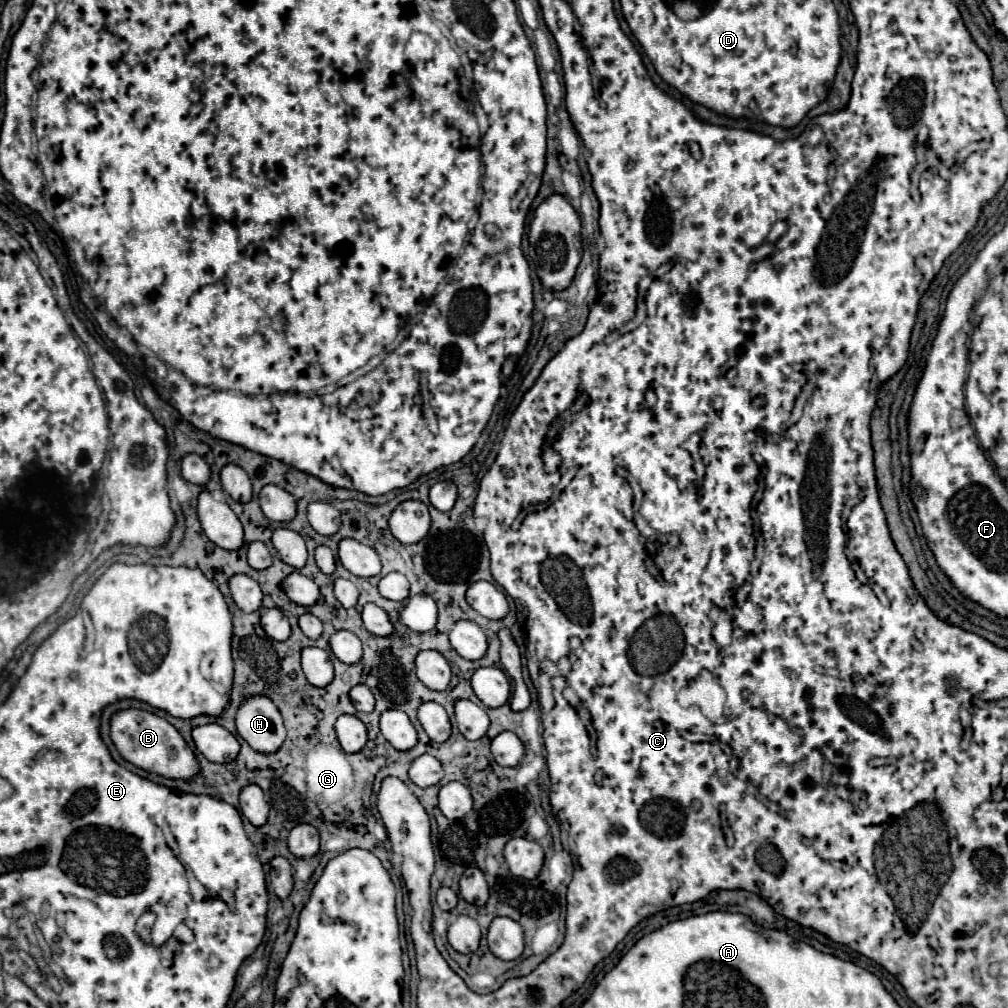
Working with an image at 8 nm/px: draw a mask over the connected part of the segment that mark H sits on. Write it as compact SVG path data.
M247 696L235 714L239 736L257 752L275 752L285 742L285 726L267 696Z

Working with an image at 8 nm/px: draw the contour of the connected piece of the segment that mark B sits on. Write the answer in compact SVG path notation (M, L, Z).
M127 708L127 710L115 712L111 716L111 740L127 762L131 762L147 772L161 774L167 778L183 778L183 780L189 780L199 772L195 754L187 746L183 736L177 732L177 728L153 712L137 710L137 708Z

